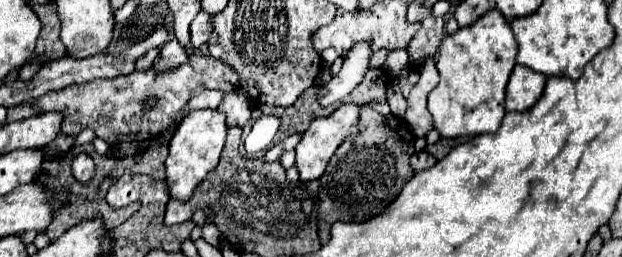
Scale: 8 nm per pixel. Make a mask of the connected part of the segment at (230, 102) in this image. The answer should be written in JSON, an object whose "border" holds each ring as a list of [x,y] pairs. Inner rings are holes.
{"border":[[[242,92],[226,94],[222,106],[218,106],[218,112],[226,114],[228,128],[232,128],[232,126],[240,126],[242,128],[246,124],[246,116],[250,118],[252,100],[250,100],[250,96],[246,98],[246,94],[242,94]]]}

